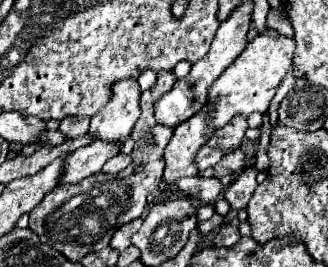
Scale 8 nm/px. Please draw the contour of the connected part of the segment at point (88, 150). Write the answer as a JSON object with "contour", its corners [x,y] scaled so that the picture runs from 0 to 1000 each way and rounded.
{"contour":[[[287,528],[232,573],[207,573],[195,588],[195,648],[183,663],[183,693],[226,693],[268,655],[287,655],[311,633],[311,618],[366,566],[366,543]]]}

